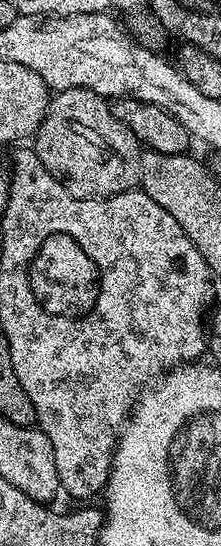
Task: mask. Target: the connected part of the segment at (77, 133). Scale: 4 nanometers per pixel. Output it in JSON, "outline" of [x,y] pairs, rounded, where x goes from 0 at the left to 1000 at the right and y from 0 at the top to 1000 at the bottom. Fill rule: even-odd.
{"outline":[[[403,161],[262,167],[231,181],[204,220],[158,240],[149,258],[154,278],[186,300],[204,300],[217,315],[339,363],[507,363],[516,355],[606,348],[633,339],[652,269],[633,267],[620,249],[511,212],[502,187]]]}

